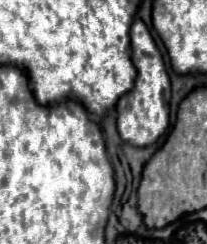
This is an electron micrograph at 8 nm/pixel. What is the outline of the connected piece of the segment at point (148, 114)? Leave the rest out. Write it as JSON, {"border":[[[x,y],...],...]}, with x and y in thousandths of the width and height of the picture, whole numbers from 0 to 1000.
{"border":[[[652,78],[633,102],[633,250],[662,283],[652,348],[623,381],[604,381],[565,422],[565,529],[594,578],[652,602],[710,602],[749,586],[797,529],[816,520],[816,406],[826,406],[826,340],[797,291],[787,242],[749,168],[681,78]]]}

